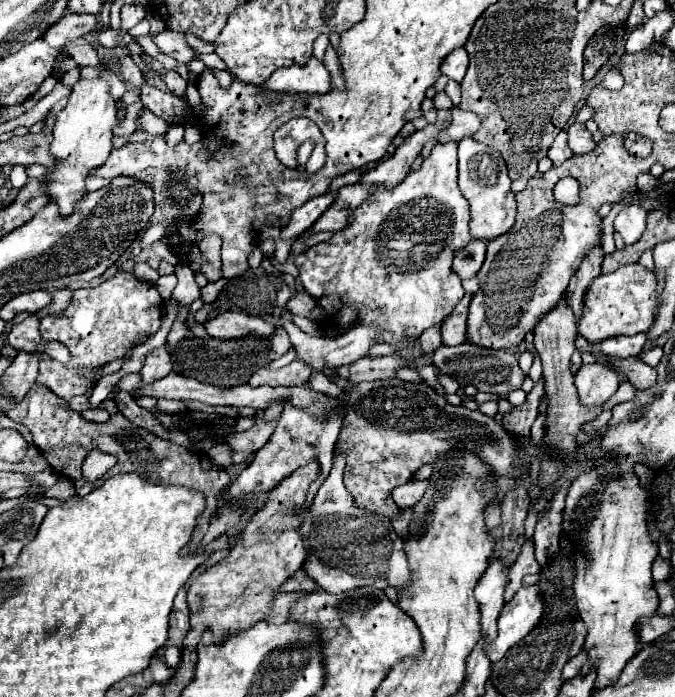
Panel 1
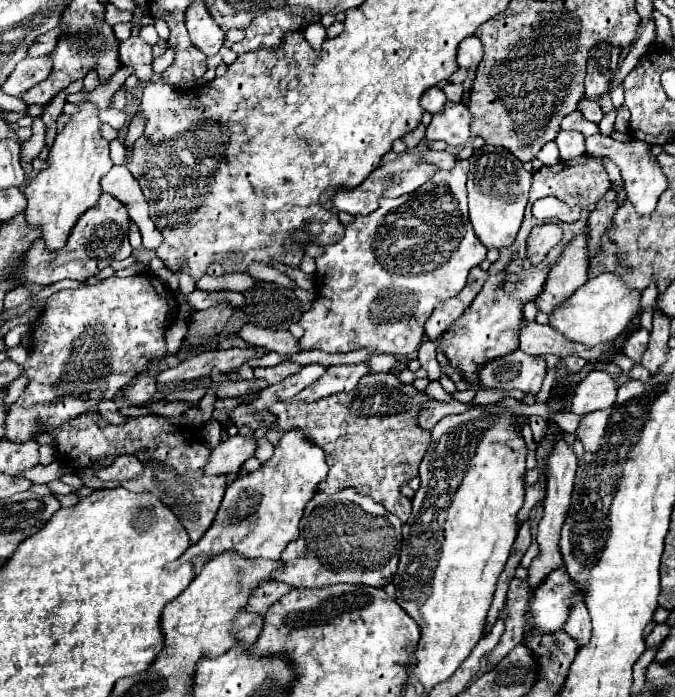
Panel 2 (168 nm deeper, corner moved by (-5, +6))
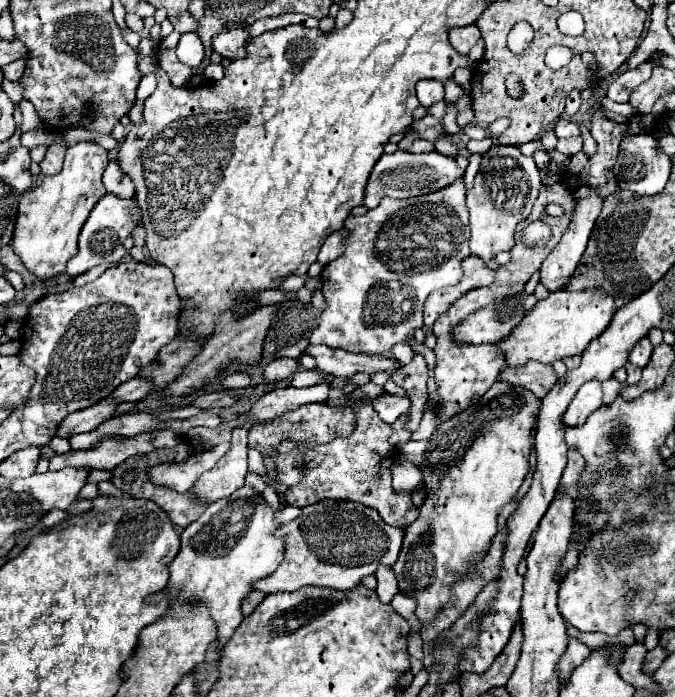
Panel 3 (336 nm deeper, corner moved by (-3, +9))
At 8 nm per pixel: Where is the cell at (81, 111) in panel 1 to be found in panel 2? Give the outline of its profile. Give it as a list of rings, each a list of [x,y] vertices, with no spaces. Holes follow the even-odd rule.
[[[82,100],[76,104],[78,112],[70,114],[64,128],[58,132],[54,146],[46,158],[48,168],[38,172],[26,188],[22,188],[28,206],[26,206],[26,220],[30,226],[40,226],[42,238],[46,240],[48,250],[58,250],[66,244],[66,238],[78,218],[92,208],[100,194],[100,178],[114,166],[108,152],[108,140],[100,134],[100,118],[98,106],[90,100]]]

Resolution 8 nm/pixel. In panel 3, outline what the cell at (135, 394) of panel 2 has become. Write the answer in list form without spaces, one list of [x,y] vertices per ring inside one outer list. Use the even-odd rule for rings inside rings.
[[[106,399],[106,401],[100,401],[92,407],[86,407],[84,411],[74,411],[74,415],[68,415],[68,419],[64,419],[64,423],[60,423],[60,427],[56,429],[56,437],[68,439],[70,435],[92,431],[100,423],[110,419],[116,407],[118,407],[116,401]]]

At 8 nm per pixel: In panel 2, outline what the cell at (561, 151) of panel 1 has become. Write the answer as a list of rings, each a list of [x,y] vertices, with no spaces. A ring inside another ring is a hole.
[[[560,132],[556,138],[556,144],[560,148],[560,158],[570,160],[576,156],[582,156],[586,152],[584,148],[584,136],[580,132]]]

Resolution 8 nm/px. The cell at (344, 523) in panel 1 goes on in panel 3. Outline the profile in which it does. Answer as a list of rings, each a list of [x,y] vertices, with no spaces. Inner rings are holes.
[[[324,499],[304,507],[302,515],[294,521],[280,525],[274,531],[274,537],[284,541],[284,559],[272,575],[252,583],[252,589],[266,595],[276,591],[296,591],[306,585],[342,591],[352,589],[362,577],[374,575],[380,565],[392,567],[396,563],[404,531],[384,523],[376,509],[362,503]]]

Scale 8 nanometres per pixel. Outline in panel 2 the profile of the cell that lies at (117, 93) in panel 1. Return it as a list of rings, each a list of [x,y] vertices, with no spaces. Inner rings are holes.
[[[110,108],[108,112],[100,112],[100,120],[110,124],[116,130],[122,130],[126,124],[126,110],[118,110],[118,108]]]

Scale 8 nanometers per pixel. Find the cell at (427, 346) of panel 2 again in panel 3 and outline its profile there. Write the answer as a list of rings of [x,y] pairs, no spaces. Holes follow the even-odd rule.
[[[414,355],[410,365],[402,365],[400,371],[392,373],[392,381],[402,387],[410,399],[410,409],[408,409],[408,431],[416,431],[420,425],[420,419],[424,415],[424,407],[428,403],[428,393],[426,393],[426,379],[428,379],[428,367],[422,355]]]

